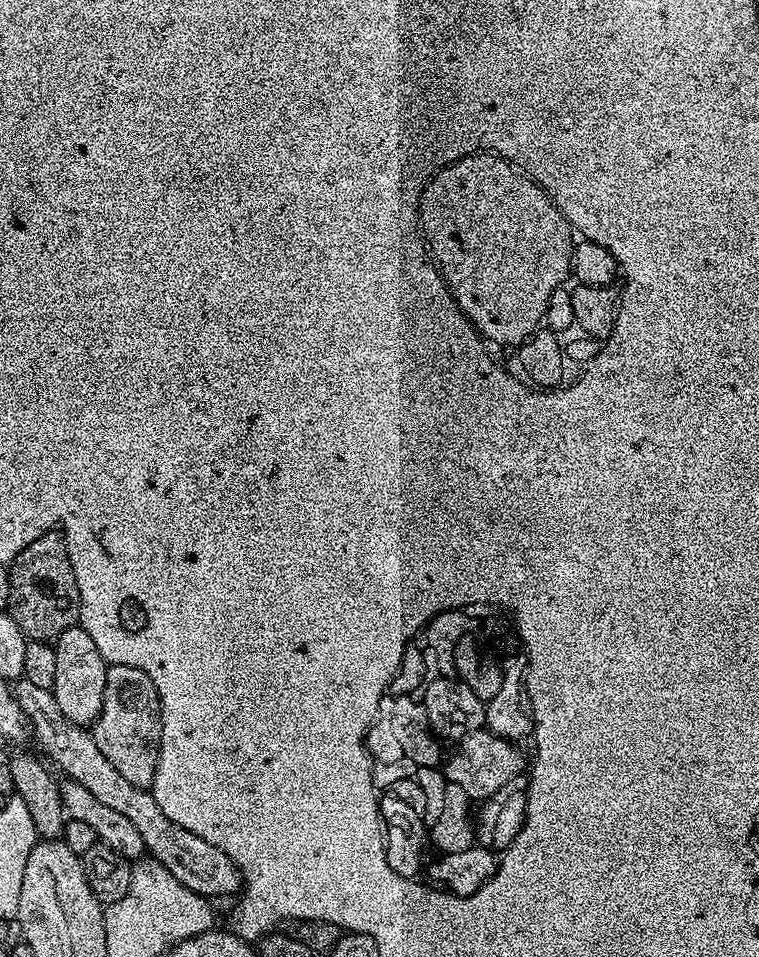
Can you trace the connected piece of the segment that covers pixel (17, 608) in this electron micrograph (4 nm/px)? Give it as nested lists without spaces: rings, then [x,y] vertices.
[[[53,530],[34,538],[16,556],[8,568],[9,600],[6,607],[8,615],[18,622],[29,641],[54,642],[67,628],[77,627],[80,618],[80,595],[78,582],[74,582],[74,570],[68,561],[68,541],[59,531]]]

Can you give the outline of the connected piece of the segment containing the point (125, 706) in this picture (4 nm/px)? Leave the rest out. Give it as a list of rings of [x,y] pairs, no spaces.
[[[109,664],[106,670],[102,710],[95,724],[91,725],[90,731],[98,750],[106,754],[107,761],[114,766],[114,770],[118,770],[118,774],[122,774],[122,778],[139,788],[151,789],[160,753],[160,695],[154,682],[150,682],[150,674],[134,666]]]

